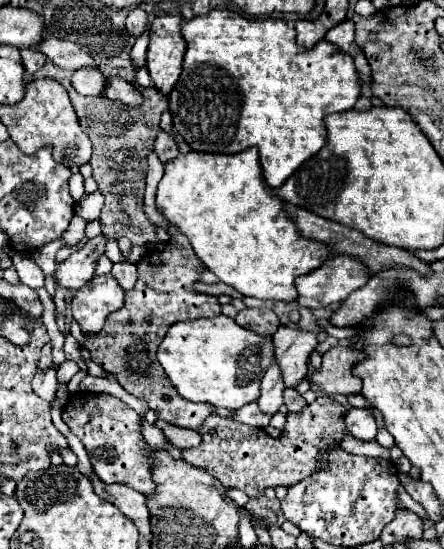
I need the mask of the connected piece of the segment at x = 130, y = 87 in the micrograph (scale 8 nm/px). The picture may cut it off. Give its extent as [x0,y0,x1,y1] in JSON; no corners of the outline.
[104,77,144,107]

